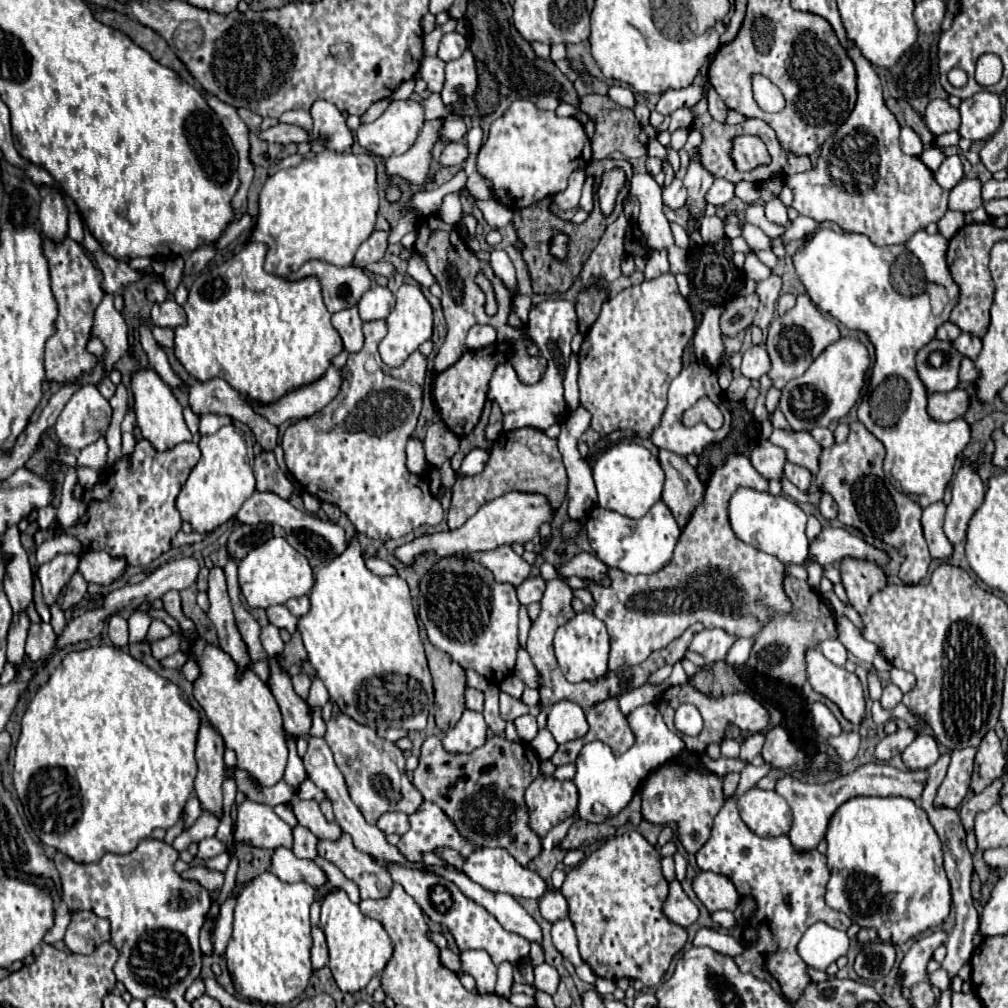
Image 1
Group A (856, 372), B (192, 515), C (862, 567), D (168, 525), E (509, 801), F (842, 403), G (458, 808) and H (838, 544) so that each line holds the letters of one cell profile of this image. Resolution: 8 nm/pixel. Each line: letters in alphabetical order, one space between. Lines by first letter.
A F
B
C
D
E G
H

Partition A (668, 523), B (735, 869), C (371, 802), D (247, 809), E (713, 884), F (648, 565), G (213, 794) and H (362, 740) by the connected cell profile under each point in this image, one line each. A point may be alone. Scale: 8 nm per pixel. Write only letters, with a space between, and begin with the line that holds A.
A F
B
C H
D
E
G

